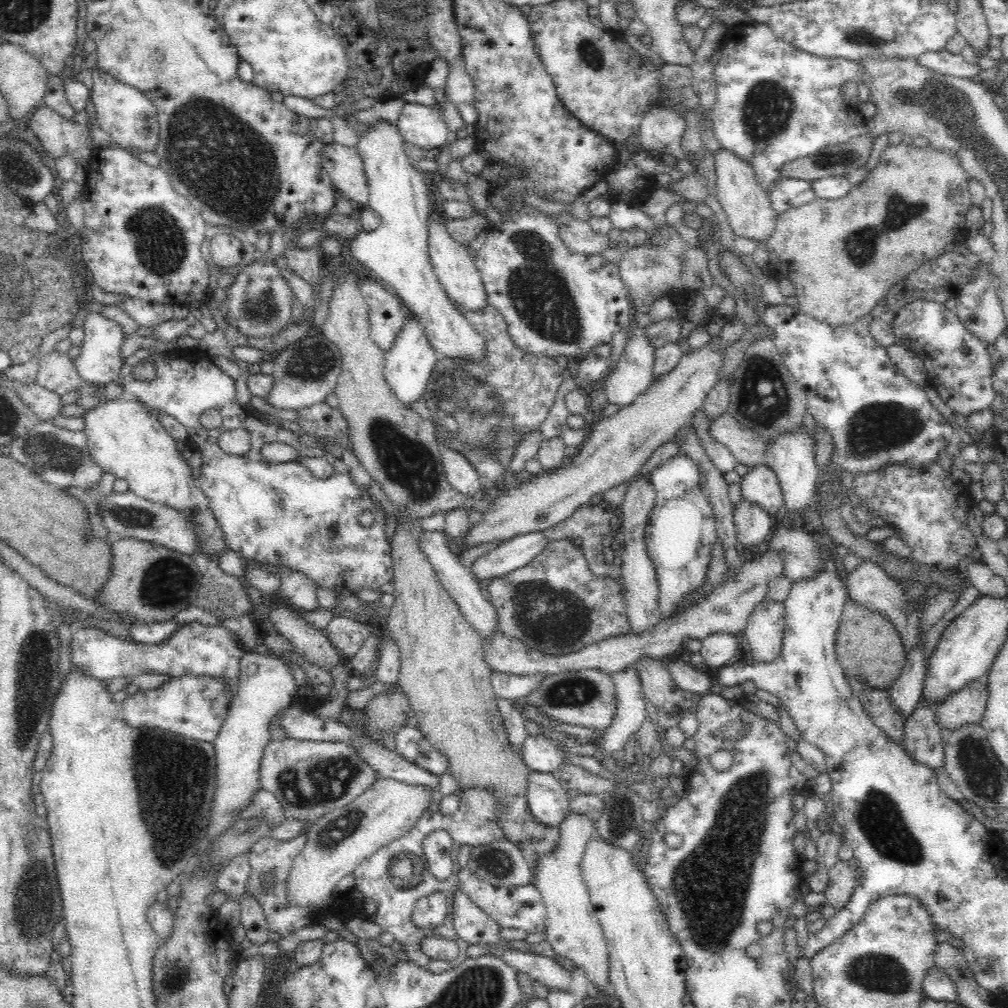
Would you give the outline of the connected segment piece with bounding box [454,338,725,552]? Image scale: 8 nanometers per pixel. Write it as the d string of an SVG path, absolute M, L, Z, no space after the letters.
M714 338L702 347L684 352L682 358L676 362L676 366L673 366L670 372L660 374L654 379L647 390L638 395L632 404L618 409L611 417L600 420L598 424L589 424L587 436L581 443L582 448L576 456L568 459L566 464L549 472L543 472L541 475L527 477L518 488L512 488L504 496L496 499L494 508L484 514L484 522L476 526L472 525L466 540L460 547L456 545L455 550L462 552L464 549L473 548L487 541L500 544L522 534L544 532L562 523L562 520L570 518L582 506L600 499L610 488L630 481L656 448L666 441L673 440L677 432L688 424L688 420L691 420L695 412L703 406L706 395L720 380L719 373L724 365L725 353L716 347L713 340Z

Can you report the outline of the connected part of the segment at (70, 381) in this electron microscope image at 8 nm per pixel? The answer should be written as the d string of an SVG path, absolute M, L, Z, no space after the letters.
M54 350L40 361L35 383L62 396L80 388L86 382L67 353L62 354Z

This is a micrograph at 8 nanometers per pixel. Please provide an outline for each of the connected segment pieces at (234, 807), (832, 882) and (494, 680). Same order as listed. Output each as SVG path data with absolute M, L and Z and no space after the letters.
M246 650L239 665L241 679L237 695L230 701L218 736L212 742L217 759L217 789L213 798L209 831L205 838L206 845L240 818L236 816L236 812L247 807L252 794L260 790L258 773L264 746L271 741L268 731L270 720L278 710L288 706L298 689L282 656L274 658L274 655L265 656Z
M838 860L829 870L829 882L824 892L826 903L832 905L835 910L844 908L848 898L852 896L856 880L854 868L848 861Z
M492 670L490 674L490 682L495 695L511 701L530 694L540 684L542 678L545 678L542 674L520 676L497 670Z

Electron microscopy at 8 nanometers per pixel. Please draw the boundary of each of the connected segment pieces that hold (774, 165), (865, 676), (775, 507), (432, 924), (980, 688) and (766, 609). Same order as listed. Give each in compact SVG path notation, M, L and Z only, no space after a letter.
M750 22L749 26L732 28L738 32L721 46L722 56L715 63L716 102L711 110L714 133L720 145L749 162L766 191L780 179L778 168L800 157L826 154L830 146L848 144L867 132L862 115L851 107L842 94L846 82L864 83L864 69L856 62L843 58L822 58L795 50L773 34L766 24Z
M848 598L842 614L842 622L836 637L836 654L841 667L862 684L875 689L890 688L905 664L906 648L900 634L881 612L870 610Z
M765 464L755 466L744 474L740 491L745 502L760 506L774 520L784 505L778 478Z
M432 892L417 900L412 920L418 928L430 930L440 926L449 914L446 895L441 892Z
M985 680L974 681L950 693L934 714L941 729L954 730L967 724L980 724L988 698Z
M764 599L754 609L745 629L752 662L776 660L782 650L784 630L784 604Z

